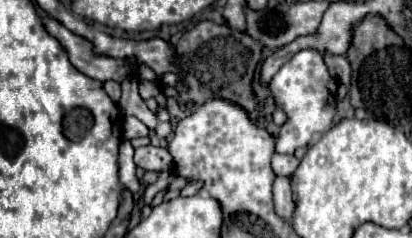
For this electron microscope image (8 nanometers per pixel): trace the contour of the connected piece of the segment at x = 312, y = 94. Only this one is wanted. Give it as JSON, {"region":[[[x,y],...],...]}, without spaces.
{"region":[[[310,49],[298,51],[272,77],[270,91],[276,103],[288,113],[288,123],[280,127],[280,135],[276,139],[278,153],[294,153],[298,147],[306,147],[314,133],[324,133],[328,125],[332,127],[338,85],[334,83],[334,79],[330,79],[324,59],[318,51],[310,51]]]}

